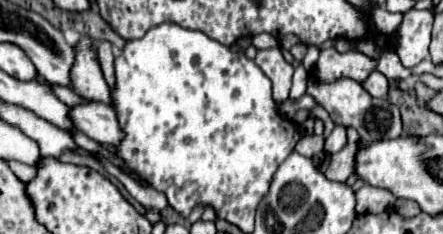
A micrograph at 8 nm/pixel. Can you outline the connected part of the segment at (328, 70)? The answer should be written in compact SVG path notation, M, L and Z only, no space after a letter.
M326 48L320 52L320 58L312 70L312 76L316 76L322 82L332 82L338 78L352 78L356 82L364 82L364 78L374 68L376 68L376 62L364 54L358 54L354 50L340 54L336 52L336 48Z

